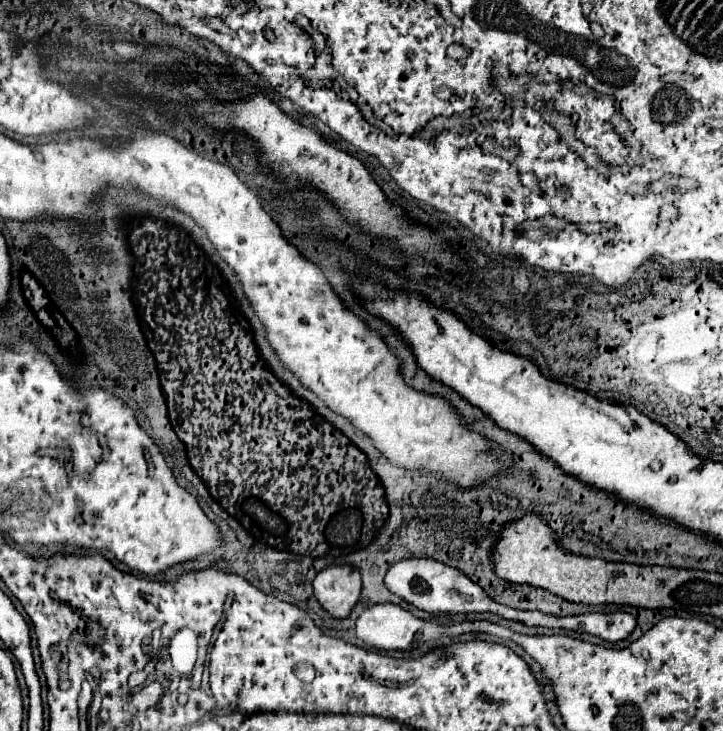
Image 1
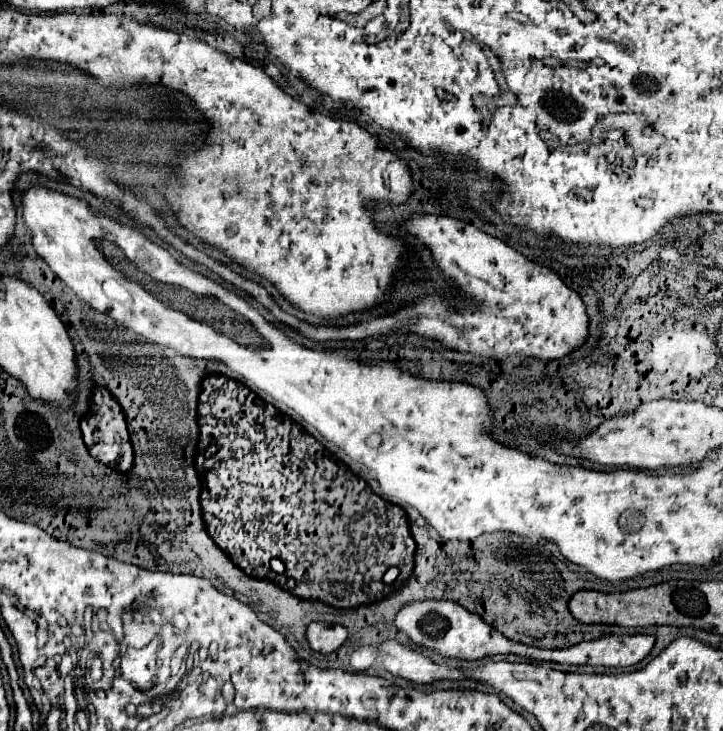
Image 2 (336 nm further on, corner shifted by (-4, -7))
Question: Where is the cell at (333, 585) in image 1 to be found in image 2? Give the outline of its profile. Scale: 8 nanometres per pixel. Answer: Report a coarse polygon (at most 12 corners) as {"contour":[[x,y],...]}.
{"contour":[[317,621],[307,627],[313,651],[327,655],[345,643],[345,627]]}

